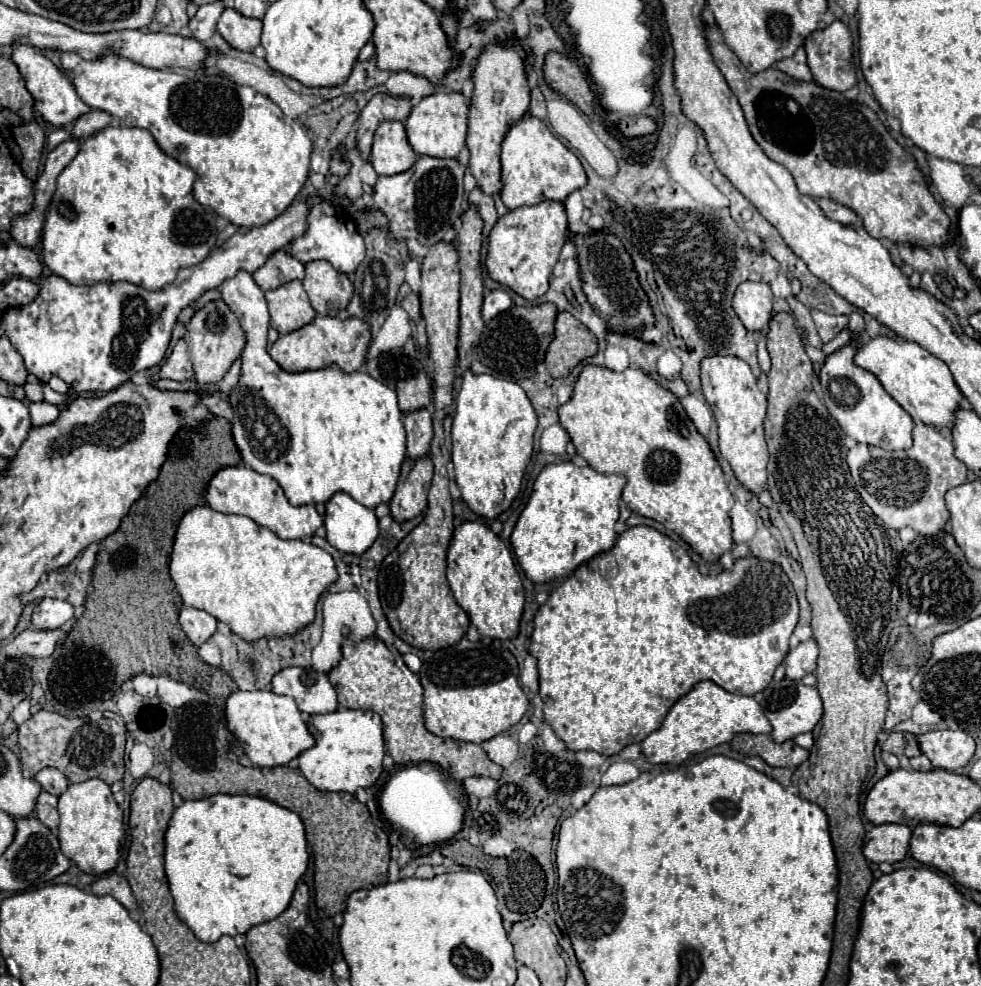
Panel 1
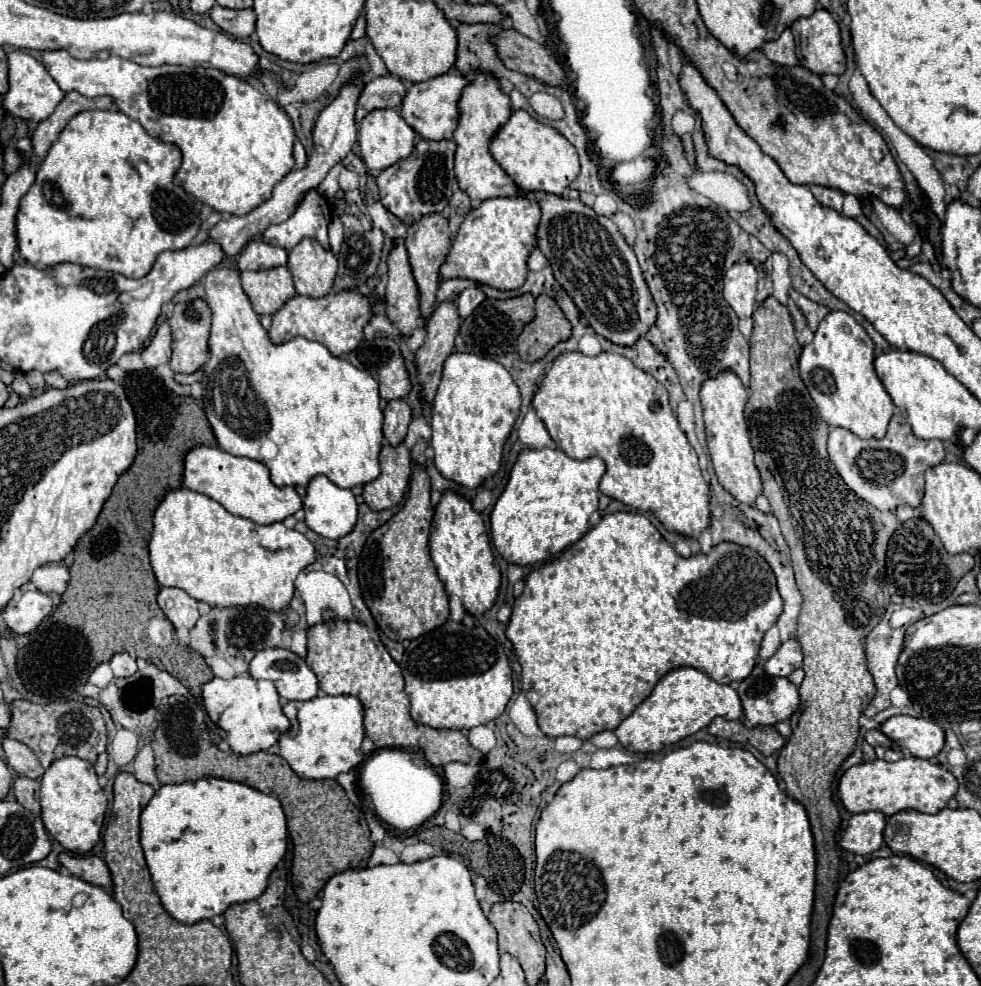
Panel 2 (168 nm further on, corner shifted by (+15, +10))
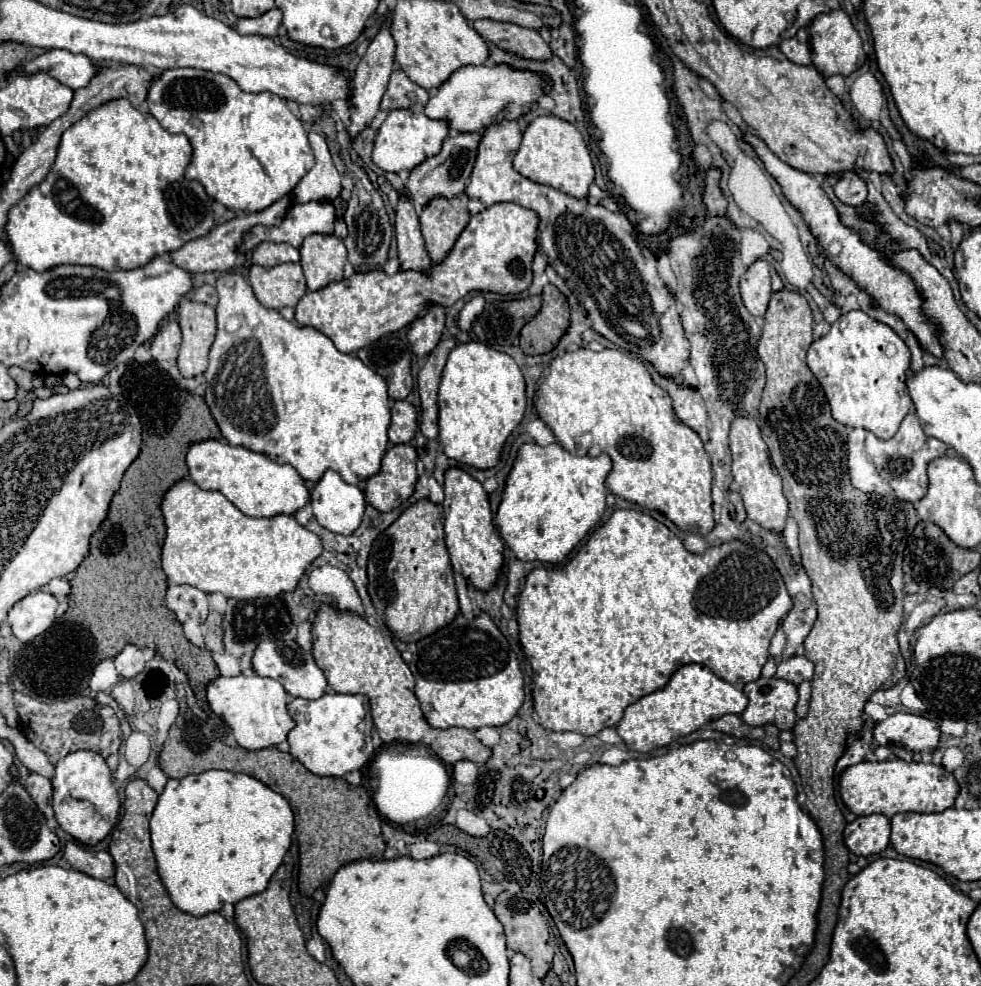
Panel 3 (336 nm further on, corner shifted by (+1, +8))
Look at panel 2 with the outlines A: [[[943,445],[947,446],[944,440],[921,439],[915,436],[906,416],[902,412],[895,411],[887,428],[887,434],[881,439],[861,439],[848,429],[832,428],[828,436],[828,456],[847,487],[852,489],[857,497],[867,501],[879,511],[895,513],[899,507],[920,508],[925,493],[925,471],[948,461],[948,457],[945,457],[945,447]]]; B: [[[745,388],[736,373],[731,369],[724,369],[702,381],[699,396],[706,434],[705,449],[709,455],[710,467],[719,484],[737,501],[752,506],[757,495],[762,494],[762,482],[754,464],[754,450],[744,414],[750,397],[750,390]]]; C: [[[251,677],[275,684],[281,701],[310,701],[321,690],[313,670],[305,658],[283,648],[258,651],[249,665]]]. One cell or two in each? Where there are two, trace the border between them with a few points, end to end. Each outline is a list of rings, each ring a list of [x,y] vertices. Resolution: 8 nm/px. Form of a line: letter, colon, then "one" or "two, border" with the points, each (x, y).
A: one
B: one
C: one

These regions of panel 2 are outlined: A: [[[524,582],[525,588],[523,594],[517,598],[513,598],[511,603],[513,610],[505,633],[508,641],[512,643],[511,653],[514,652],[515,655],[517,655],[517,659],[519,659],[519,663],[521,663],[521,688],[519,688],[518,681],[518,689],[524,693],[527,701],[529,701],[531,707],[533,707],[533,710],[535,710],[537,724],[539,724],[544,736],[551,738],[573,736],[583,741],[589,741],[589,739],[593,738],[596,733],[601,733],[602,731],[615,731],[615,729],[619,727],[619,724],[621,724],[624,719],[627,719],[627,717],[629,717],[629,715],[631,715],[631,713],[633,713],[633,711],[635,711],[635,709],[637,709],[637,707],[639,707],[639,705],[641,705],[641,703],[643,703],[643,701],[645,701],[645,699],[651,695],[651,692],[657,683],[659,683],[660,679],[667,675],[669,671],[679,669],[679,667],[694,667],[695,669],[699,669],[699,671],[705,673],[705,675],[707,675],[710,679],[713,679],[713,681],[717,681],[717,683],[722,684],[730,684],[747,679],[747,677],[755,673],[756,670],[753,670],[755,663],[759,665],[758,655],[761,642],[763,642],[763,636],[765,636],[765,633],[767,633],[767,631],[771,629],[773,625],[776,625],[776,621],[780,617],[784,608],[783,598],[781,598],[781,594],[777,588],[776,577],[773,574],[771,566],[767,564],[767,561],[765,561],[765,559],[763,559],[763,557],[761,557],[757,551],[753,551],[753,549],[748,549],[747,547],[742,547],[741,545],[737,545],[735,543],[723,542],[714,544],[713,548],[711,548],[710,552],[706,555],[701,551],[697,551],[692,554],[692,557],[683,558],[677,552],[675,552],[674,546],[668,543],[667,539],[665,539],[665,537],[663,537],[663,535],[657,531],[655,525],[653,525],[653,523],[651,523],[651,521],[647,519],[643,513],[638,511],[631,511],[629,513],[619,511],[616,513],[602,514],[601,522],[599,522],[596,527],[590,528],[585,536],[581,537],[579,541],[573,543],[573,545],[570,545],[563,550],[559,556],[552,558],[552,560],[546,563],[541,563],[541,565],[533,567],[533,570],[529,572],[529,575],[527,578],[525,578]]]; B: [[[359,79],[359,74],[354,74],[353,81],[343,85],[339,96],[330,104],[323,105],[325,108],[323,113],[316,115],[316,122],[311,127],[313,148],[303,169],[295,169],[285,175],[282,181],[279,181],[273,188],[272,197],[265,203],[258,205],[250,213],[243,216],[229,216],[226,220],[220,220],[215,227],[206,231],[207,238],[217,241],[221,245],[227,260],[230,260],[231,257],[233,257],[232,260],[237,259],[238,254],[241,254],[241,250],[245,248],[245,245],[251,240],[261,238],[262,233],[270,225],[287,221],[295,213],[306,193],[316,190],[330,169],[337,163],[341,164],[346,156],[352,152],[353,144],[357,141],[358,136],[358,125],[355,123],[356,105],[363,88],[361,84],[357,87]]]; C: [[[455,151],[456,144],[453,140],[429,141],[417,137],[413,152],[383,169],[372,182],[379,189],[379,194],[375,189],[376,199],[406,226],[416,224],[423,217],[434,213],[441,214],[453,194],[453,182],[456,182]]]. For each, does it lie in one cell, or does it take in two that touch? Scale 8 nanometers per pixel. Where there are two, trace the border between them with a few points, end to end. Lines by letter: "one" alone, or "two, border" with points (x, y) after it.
A: one
B: one
C: one

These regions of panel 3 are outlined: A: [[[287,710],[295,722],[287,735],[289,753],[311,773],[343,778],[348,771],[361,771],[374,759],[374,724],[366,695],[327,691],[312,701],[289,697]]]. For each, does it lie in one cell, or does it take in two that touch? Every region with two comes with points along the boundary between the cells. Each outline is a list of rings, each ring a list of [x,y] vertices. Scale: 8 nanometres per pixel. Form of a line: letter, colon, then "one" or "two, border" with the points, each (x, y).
A: one

